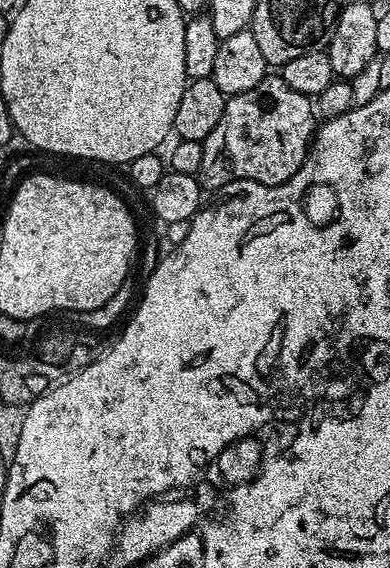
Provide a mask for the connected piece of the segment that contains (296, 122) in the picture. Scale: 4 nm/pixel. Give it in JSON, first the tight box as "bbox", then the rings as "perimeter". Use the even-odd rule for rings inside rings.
{"bbox":[198,75,318,190],"perimeter":[[[269,75],[250,91],[231,94],[225,100],[222,119],[204,140],[204,154],[198,174],[205,190],[223,190],[231,181],[256,181],[259,185],[280,185],[302,167],[318,120],[312,114],[313,98],[294,91],[279,75]]]}

